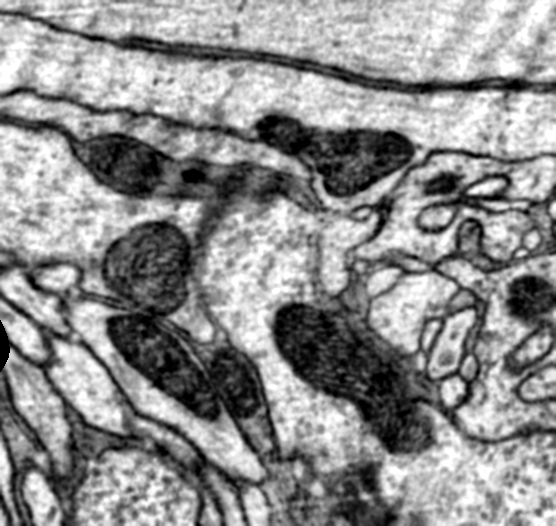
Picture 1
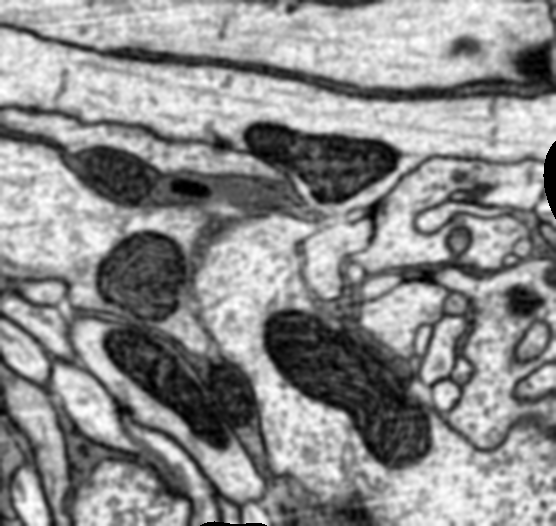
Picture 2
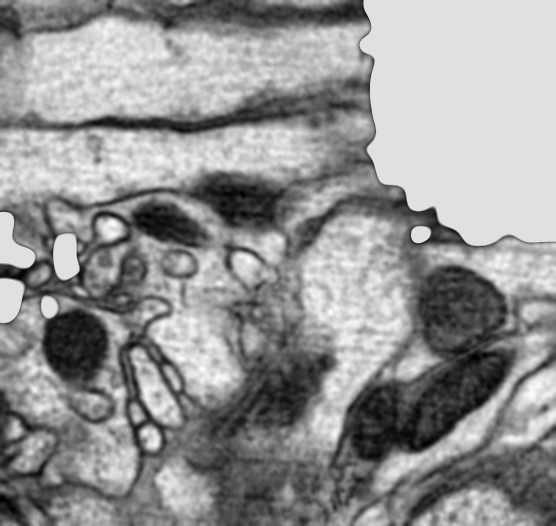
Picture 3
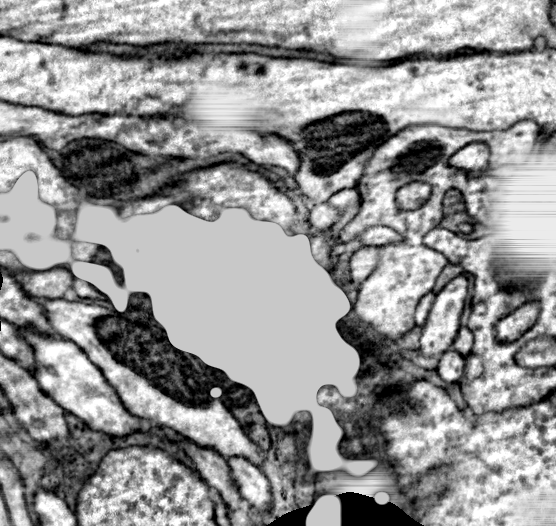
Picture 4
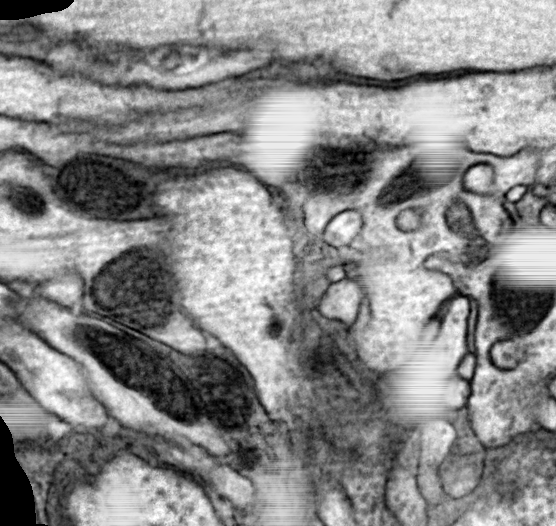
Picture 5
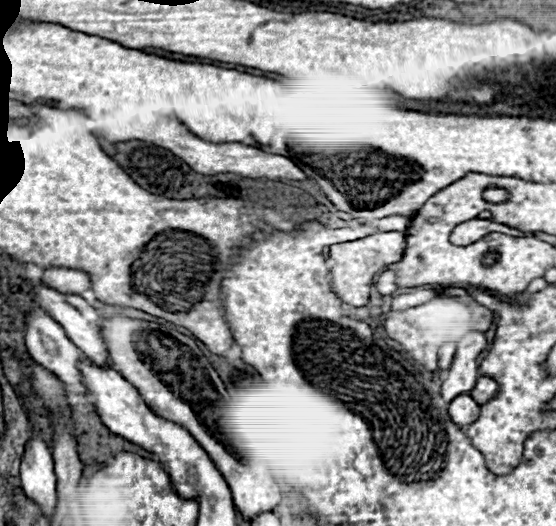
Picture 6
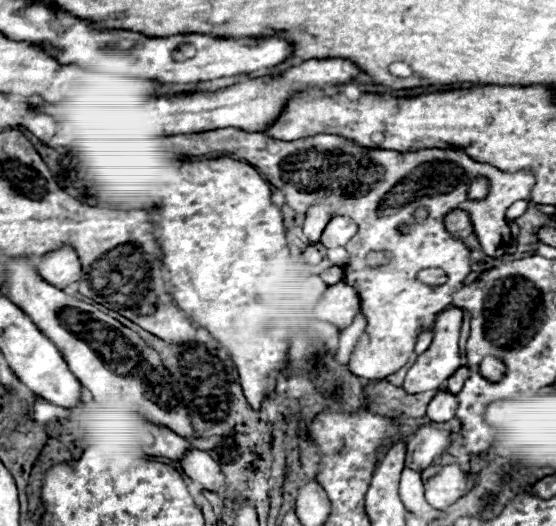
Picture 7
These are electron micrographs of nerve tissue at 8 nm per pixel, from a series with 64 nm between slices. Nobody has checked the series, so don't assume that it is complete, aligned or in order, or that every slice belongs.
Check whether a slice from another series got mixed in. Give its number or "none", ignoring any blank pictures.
none

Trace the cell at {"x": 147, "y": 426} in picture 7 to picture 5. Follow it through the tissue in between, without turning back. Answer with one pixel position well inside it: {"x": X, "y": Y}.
{"x": 196, "y": 460}

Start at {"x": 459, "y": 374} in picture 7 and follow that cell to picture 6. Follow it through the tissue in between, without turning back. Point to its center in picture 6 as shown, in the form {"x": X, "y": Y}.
{"x": 485, "y": 389}

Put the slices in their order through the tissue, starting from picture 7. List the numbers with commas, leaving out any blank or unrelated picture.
7, 5, 3, 4, 1, 2, 6

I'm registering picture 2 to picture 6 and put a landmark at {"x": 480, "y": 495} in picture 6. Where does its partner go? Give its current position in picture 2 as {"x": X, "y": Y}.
{"x": 470, "y": 477}

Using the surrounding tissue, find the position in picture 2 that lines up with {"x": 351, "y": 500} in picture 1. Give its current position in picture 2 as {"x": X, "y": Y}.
{"x": 344, "y": 507}

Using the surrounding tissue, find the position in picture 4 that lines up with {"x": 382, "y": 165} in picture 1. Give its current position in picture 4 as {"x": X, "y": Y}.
{"x": 360, "y": 145}

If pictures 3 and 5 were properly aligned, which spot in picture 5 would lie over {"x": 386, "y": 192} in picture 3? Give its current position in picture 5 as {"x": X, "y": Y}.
{"x": 200, "y": 165}

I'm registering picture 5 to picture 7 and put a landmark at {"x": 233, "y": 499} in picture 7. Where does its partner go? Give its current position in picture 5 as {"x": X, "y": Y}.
{"x": 252, "y": 502}

